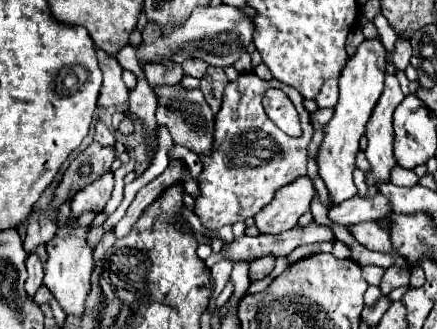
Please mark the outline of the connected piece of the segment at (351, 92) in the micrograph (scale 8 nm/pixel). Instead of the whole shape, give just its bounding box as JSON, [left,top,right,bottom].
[317,39,387,203]

